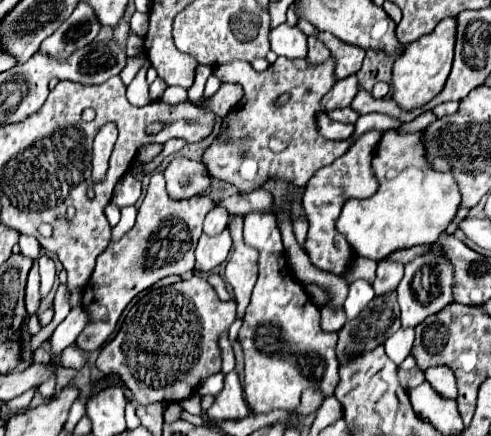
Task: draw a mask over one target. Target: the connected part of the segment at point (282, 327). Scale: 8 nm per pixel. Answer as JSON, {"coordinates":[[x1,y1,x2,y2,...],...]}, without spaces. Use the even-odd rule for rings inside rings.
{"coordinates":[[249,213,243,221,243,235,245,245,259,251,259,277,251,295,251,303,243,317,243,325,239,331,239,343,245,353,245,395,247,403,255,413,269,413,273,409,295,409,301,405,301,395,307,389,319,389,323,395,333,395,339,383,339,361,335,355,337,333,323,333,319,327,319,307,315,311,305,311,309,305,309,295,303,291,303,285,293,279,291,271,287,269,281,231,267,213]]}

